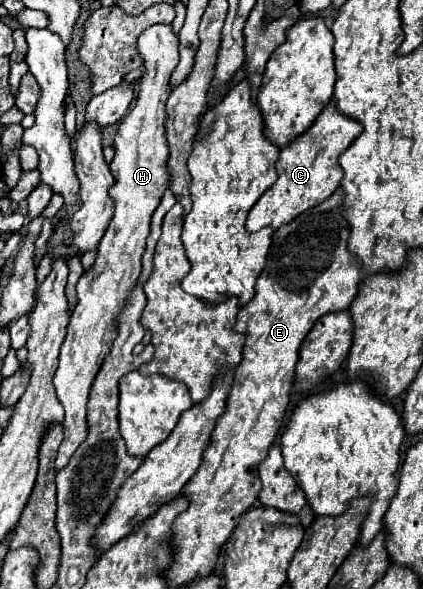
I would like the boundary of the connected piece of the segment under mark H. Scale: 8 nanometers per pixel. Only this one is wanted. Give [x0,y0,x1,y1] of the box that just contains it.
[54,25,178,473]

